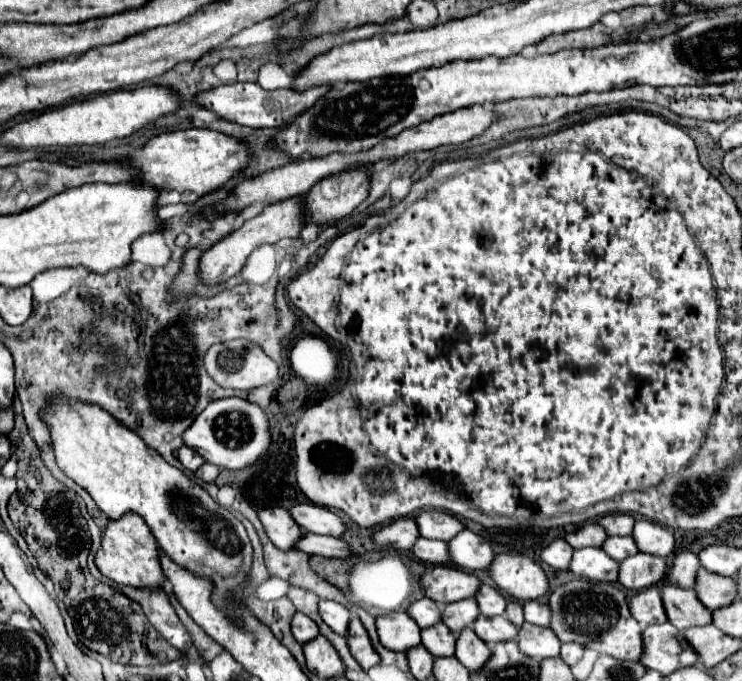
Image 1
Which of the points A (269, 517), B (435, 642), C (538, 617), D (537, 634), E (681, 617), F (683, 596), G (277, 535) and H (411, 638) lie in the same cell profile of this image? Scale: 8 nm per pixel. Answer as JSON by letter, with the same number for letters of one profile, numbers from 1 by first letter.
{"A":1,"B":2,"C":3,"D":4,"E":5,"F":5,"G":1,"H":6}

